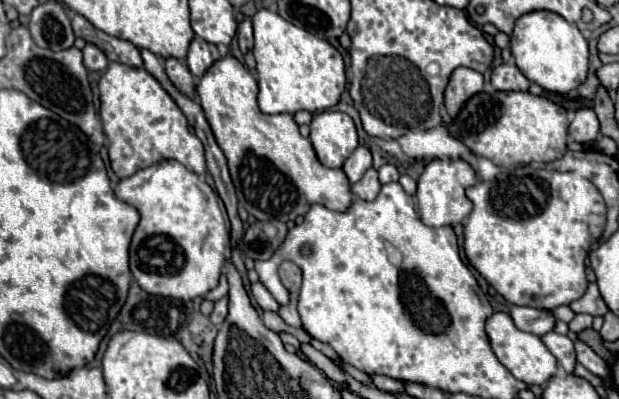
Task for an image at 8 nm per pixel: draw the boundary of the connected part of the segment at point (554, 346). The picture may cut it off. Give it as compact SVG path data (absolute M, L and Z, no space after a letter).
M548 332L548 334L542 336L542 342L556 356L558 364L570 374L574 370L574 364L576 364L576 352L574 352L572 340L568 336L562 336L562 334L556 334L556 332Z

